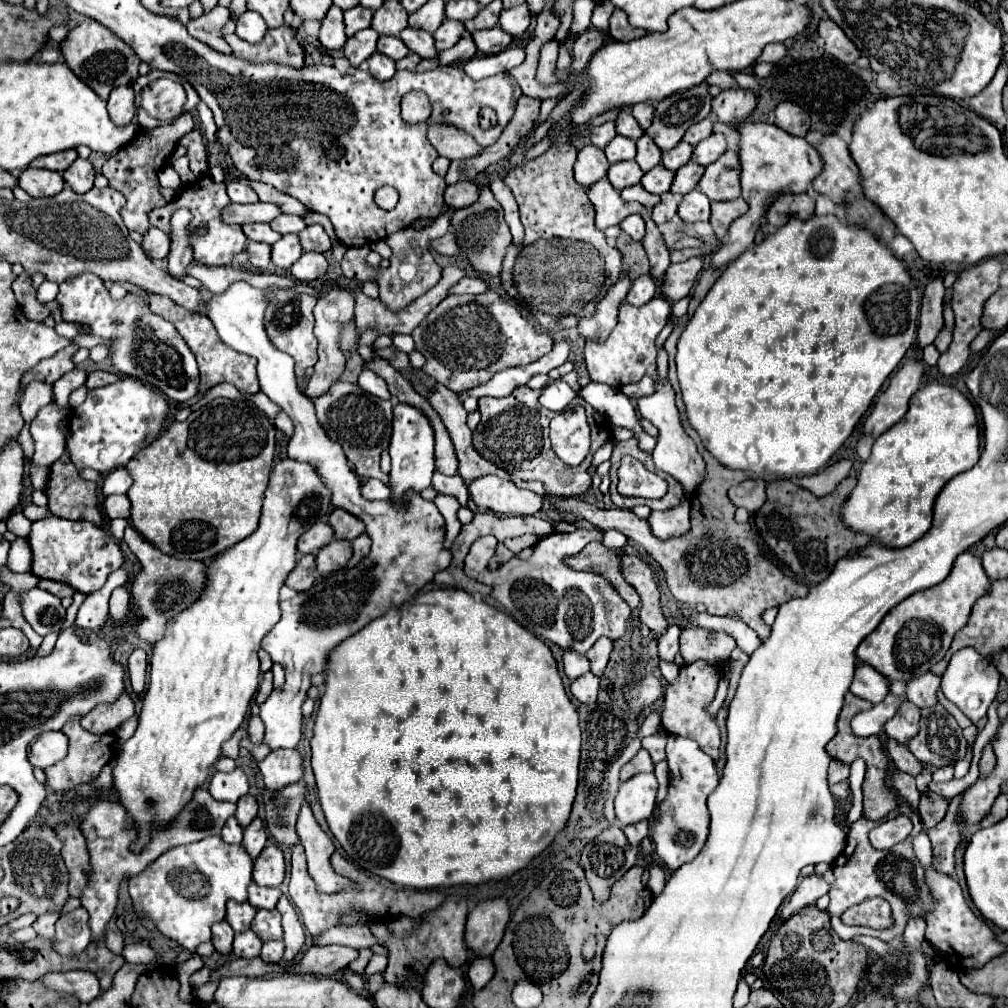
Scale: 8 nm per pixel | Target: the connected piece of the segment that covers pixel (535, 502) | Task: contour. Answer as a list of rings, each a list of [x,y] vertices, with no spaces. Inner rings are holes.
[[[485,475],[469,483],[469,493],[481,511],[501,515],[533,515],[543,507],[543,495],[517,487],[509,479]]]

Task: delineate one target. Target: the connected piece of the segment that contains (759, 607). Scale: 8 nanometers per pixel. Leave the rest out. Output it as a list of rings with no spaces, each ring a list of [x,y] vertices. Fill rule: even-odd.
[[[686,314],[678,321],[679,325],[672,331],[664,344],[668,353],[668,380],[673,385],[676,405],[679,407],[685,431],[695,441],[699,453],[703,455],[703,459],[707,463],[707,479],[693,493],[693,525],[691,525],[691,529],[685,535],[661,541],[651,533],[647,519],[637,517],[633,511],[621,511],[621,509],[607,511],[607,509],[599,509],[591,503],[585,503],[581,499],[555,499],[553,505],[557,509],[563,509],[563,511],[569,511],[569,513],[575,513],[575,515],[587,519],[597,529],[605,529],[605,531],[619,529],[623,535],[627,535],[629,539],[633,539],[635,543],[645,547],[645,551],[661,565],[667,587],[677,601],[687,603],[691,607],[697,603],[703,603],[707,607],[707,613],[711,613],[711,615],[725,615],[729,611],[735,611],[741,617],[741,621],[747,623],[759,635],[761,641],[765,641],[769,637],[771,629],[761,621],[763,611],[769,607],[779,607],[793,597],[803,597],[809,587],[805,583],[799,583],[797,579],[785,575],[773,561],[769,561],[763,555],[763,549],[759,547],[749,523],[737,523],[733,519],[737,507],[729,501],[727,491],[729,491],[729,487],[745,481],[747,473],[719,465],[719,461],[707,451],[701,437],[697,435],[697,431],[691,427],[691,423],[687,419],[687,411],[685,411],[685,405],[681,399],[681,389],[677,379],[675,356],[678,339],[689,318]]]

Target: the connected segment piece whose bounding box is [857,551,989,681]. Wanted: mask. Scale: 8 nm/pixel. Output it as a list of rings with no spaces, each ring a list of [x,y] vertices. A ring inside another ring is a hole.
[[[969,551],[961,553],[945,581],[909,595],[891,609],[879,627],[861,641],[857,657],[893,681],[909,681],[919,673],[927,673],[933,663],[945,657],[953,635],[967,623],[973,603],[987,591],[987,587],[989,579],[981,561]]]

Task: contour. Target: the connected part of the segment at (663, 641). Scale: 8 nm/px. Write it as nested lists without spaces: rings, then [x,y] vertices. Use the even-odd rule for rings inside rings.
[[[669,625],[667,633],[659,637],[659,657],[665,661],[673,661],[675,655],[679,653],[679,635],[681,627],[679,625]]]

